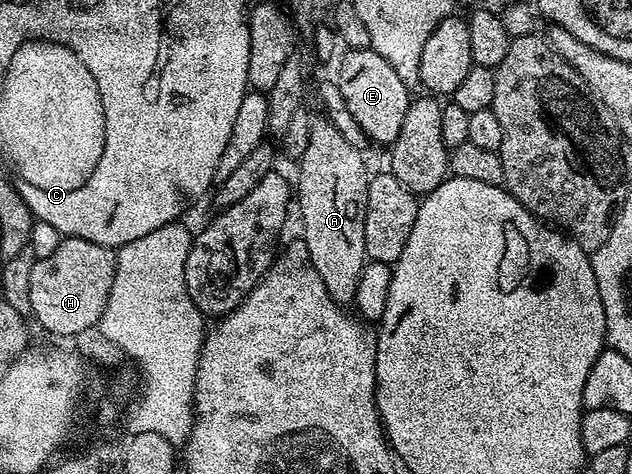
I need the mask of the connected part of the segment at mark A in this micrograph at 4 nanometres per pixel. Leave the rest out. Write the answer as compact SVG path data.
M326 118L313 123L310 130L310 142L306 145L306 154L298 161L300 173L294 176L294 204L300 207L300 224L304 227L302 239L308 251L308 261L318 270L318 278L326 282L330 298L342 306L348 306L356 299L358 278L362 274L366 257L364 254L364 231L366 230L366 194L370 171L364 165L365 153L359 148L350 146L338 130Z

